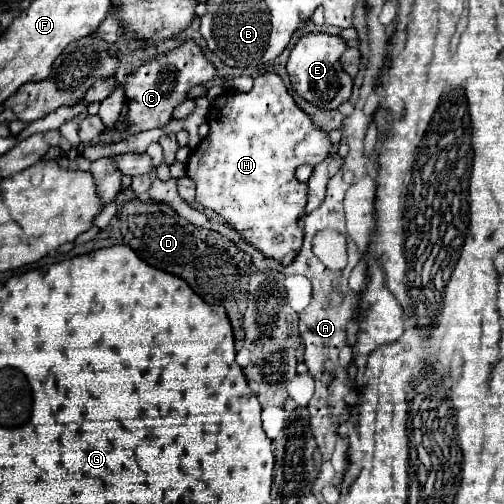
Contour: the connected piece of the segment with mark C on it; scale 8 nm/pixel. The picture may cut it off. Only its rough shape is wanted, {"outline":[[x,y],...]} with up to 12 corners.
{"outline":[[192,40],[126,78],[128,140],[164,128],[216,76]]}

